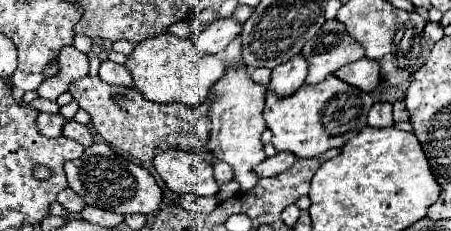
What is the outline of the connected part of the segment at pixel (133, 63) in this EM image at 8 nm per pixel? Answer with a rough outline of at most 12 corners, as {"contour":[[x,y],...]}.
{"contour":[[191,38],[139,42],[125,62],[145,100],[197,108],[225,72]]}

